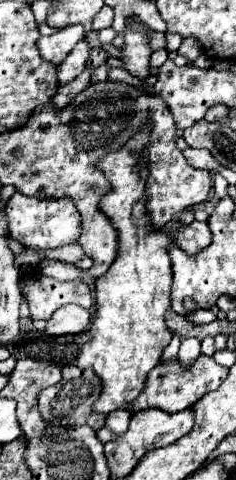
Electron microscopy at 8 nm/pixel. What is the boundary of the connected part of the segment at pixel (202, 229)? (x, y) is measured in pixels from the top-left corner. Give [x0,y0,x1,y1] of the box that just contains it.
[175,221,211,255]

